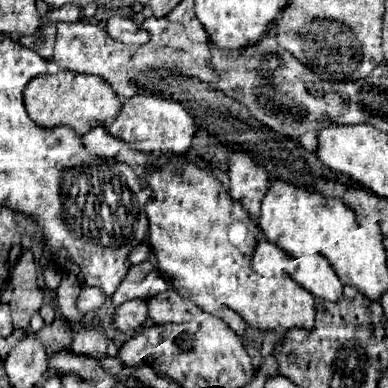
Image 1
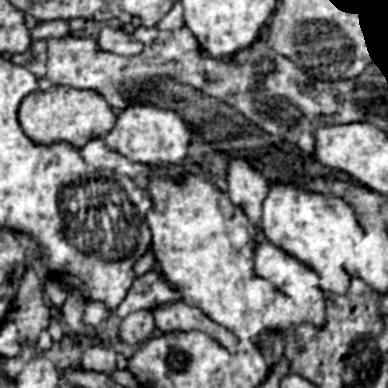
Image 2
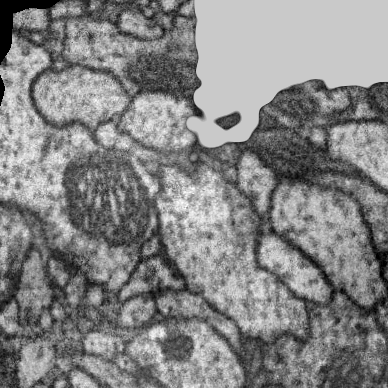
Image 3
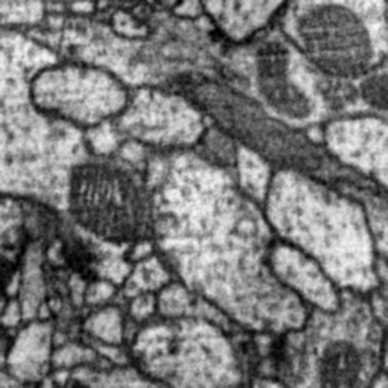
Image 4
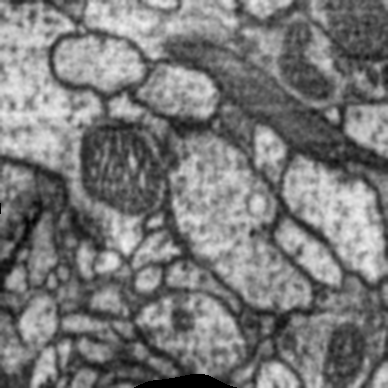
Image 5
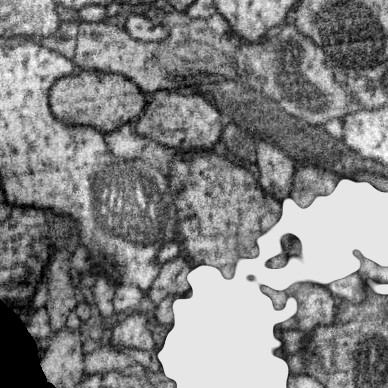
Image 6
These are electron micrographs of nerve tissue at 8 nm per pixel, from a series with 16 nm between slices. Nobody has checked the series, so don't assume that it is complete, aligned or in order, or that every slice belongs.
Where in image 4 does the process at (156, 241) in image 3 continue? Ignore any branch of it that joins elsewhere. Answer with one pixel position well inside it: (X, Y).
(145, 247)

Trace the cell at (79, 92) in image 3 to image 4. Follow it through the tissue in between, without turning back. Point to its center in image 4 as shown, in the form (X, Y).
(87, 95)

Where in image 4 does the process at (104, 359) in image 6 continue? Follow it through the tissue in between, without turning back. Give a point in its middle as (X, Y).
(71, 355)

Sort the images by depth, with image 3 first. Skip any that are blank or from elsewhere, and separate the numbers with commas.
3, 2, 1, 5, 6, 4

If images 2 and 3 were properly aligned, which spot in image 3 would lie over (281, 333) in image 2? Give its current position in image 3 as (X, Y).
(262, 342)

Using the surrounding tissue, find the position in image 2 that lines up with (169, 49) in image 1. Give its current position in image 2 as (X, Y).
(160, 58)

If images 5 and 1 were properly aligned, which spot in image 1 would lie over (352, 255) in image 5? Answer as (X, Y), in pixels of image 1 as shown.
(351, 267)

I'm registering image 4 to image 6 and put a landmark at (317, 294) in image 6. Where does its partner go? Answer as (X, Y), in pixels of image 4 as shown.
(289, 299)

